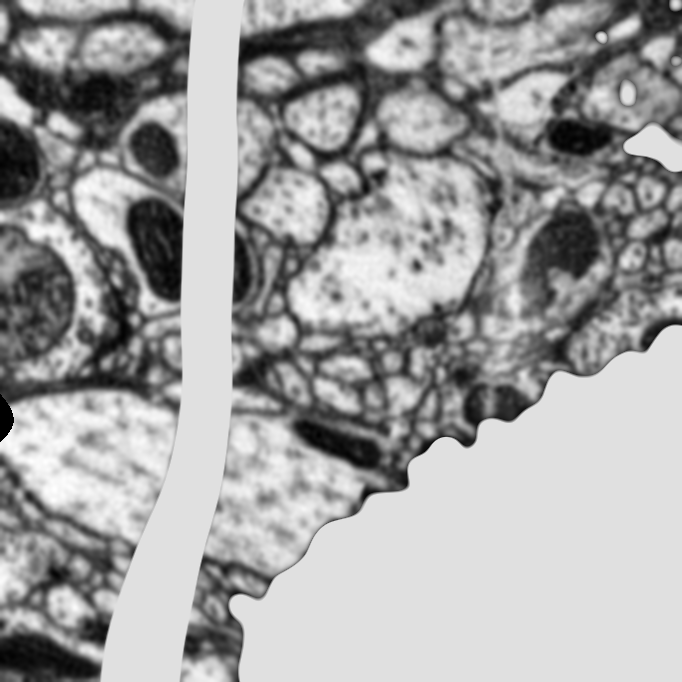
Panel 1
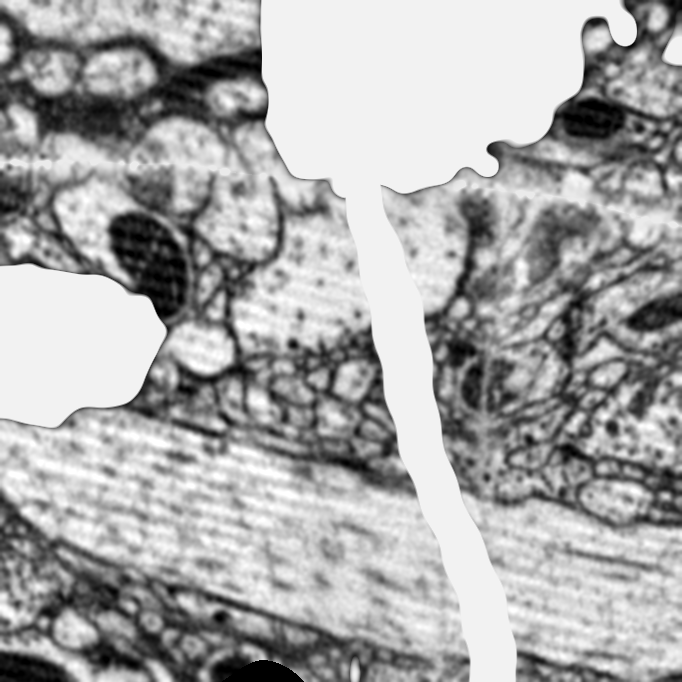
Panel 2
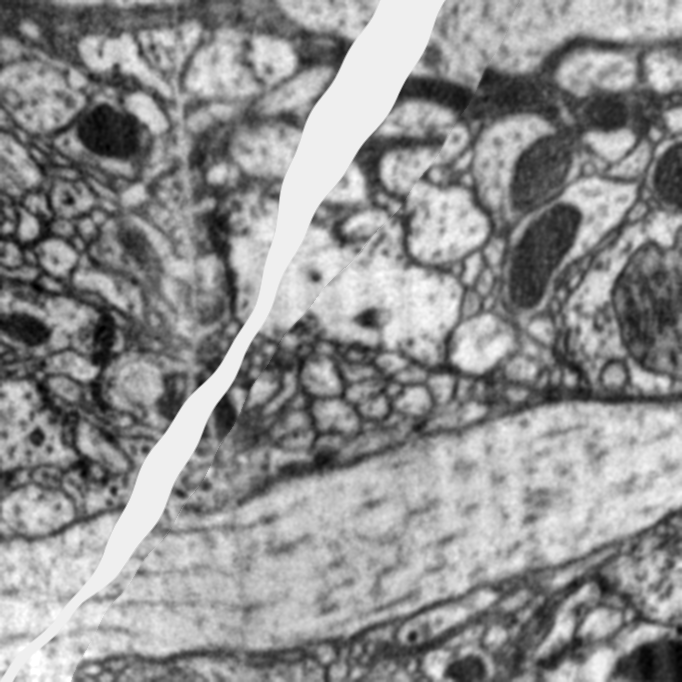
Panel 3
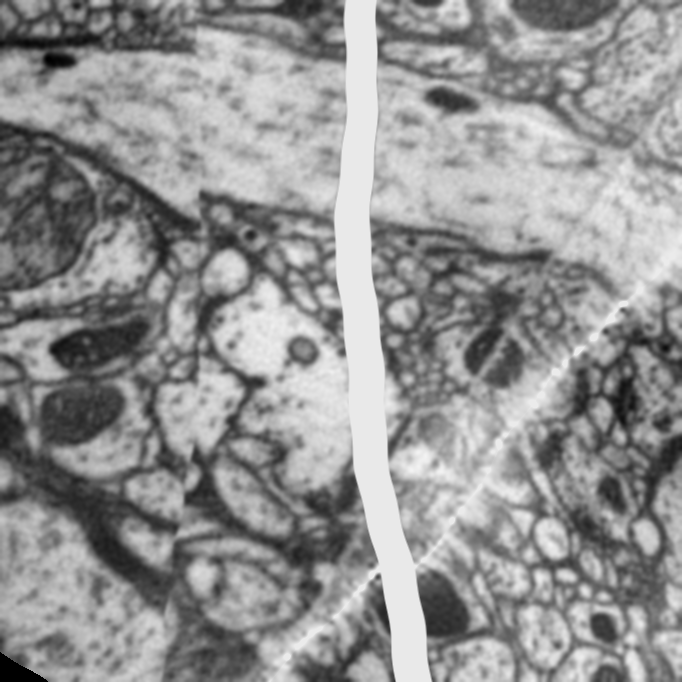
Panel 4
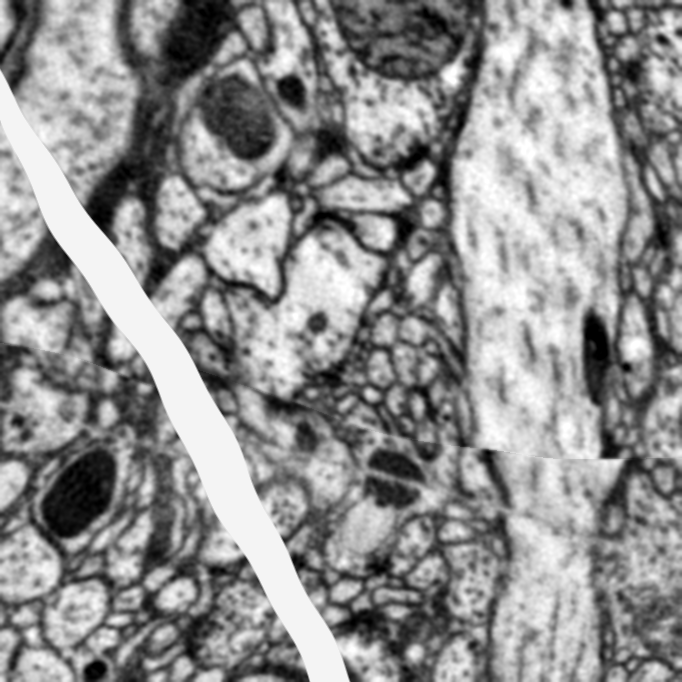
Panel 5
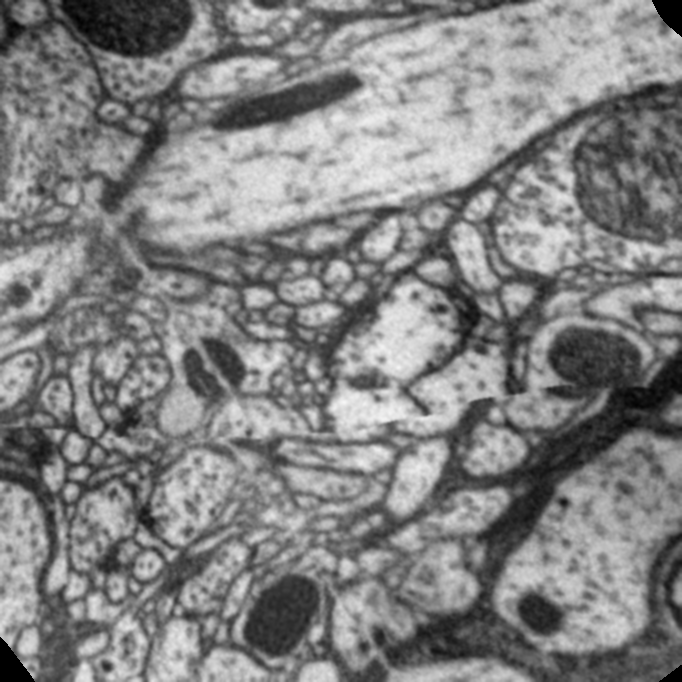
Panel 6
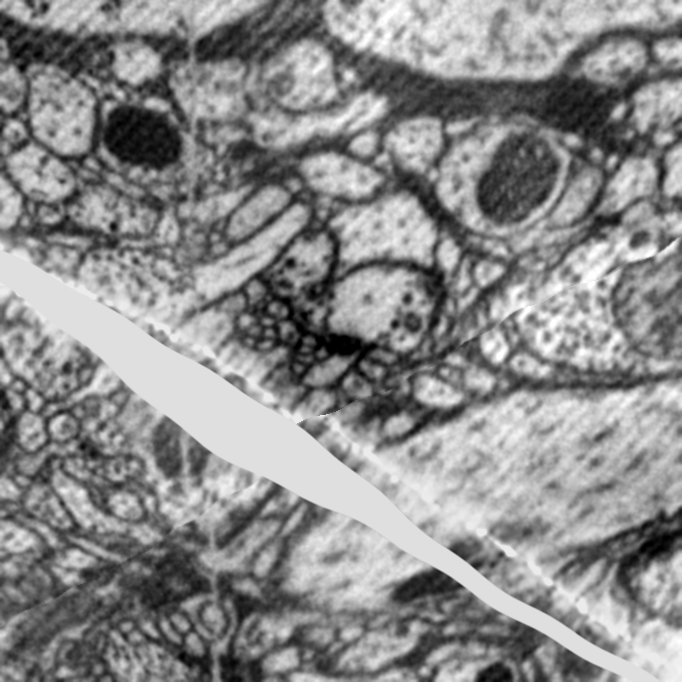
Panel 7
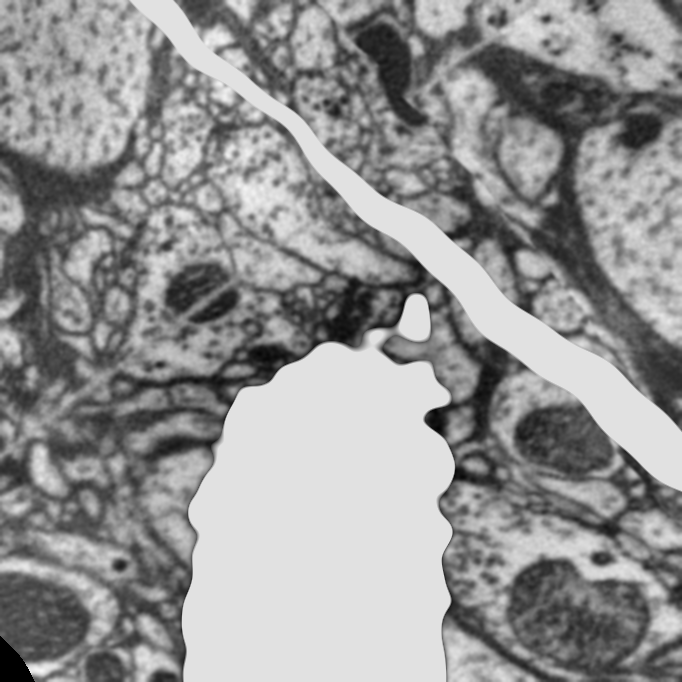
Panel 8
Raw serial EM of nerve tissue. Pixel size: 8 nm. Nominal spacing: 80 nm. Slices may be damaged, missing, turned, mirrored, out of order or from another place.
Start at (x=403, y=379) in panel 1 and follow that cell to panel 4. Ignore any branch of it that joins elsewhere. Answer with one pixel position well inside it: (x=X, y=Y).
(x=418, y=277)

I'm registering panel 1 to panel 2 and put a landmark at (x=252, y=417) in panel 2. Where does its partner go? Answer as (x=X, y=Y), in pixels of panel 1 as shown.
(x=318, y=399)

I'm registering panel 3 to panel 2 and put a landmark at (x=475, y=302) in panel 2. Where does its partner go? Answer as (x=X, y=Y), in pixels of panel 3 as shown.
(x=217, y=318)

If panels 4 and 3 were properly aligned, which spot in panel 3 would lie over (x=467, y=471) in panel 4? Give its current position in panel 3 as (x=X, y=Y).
(x=163, y=293)

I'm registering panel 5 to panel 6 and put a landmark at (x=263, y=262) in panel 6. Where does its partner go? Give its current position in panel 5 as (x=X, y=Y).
(x=451, y=392)

